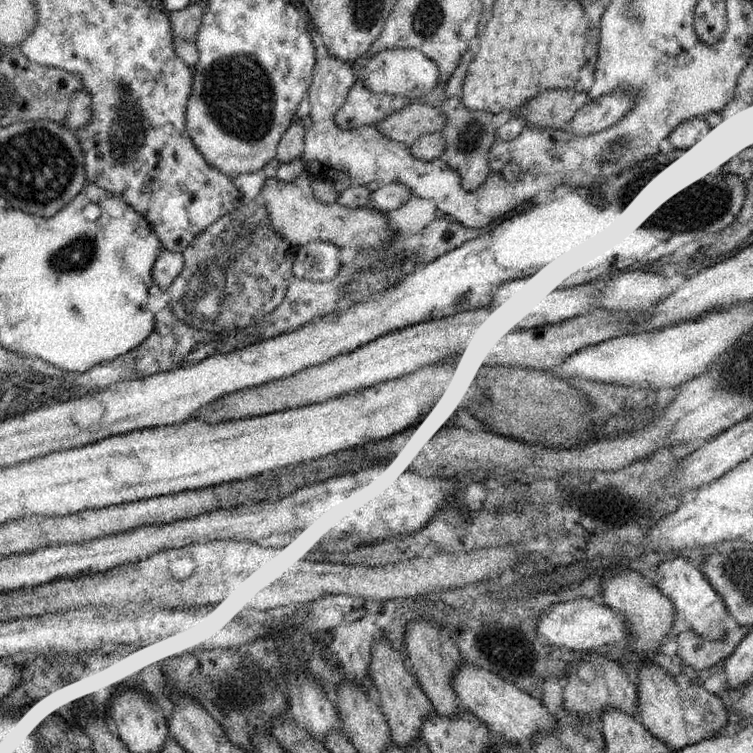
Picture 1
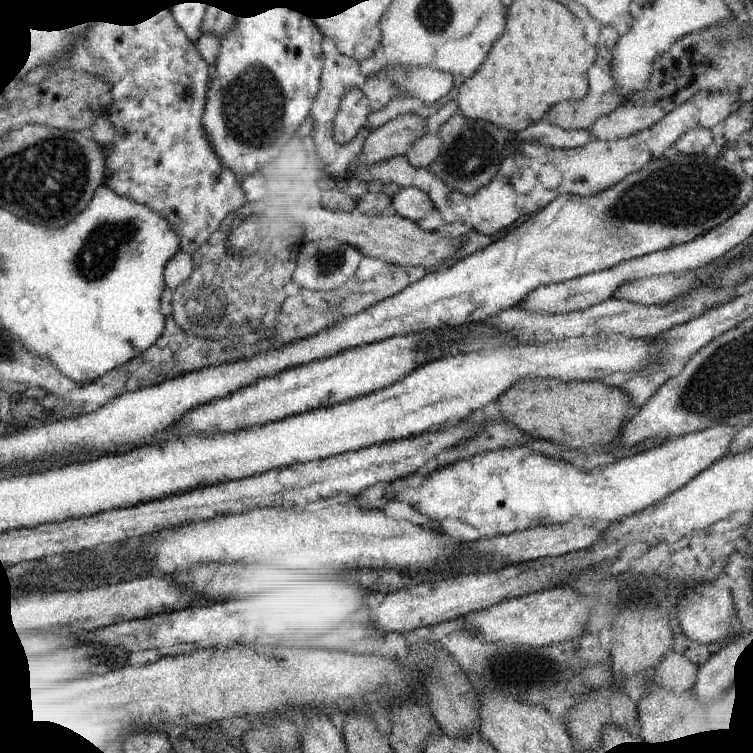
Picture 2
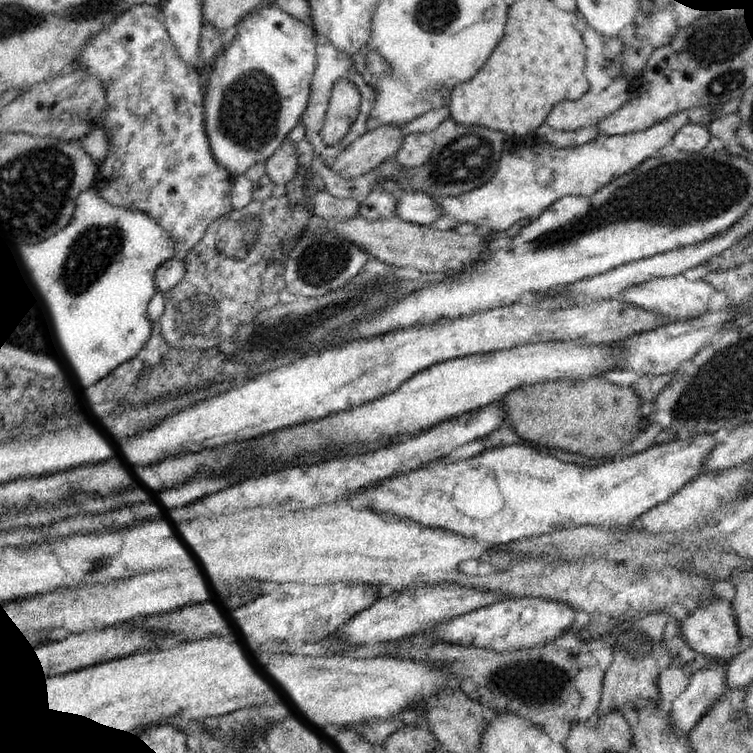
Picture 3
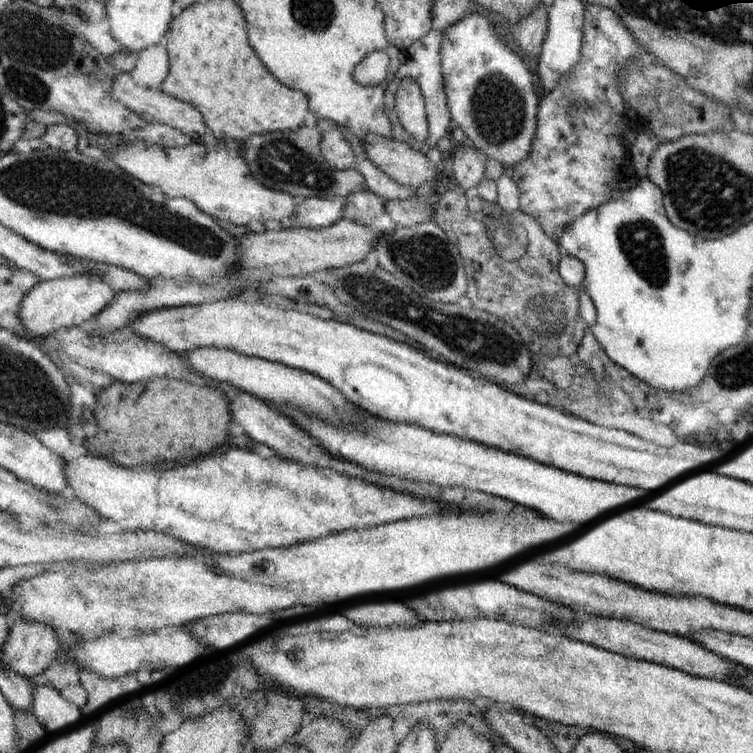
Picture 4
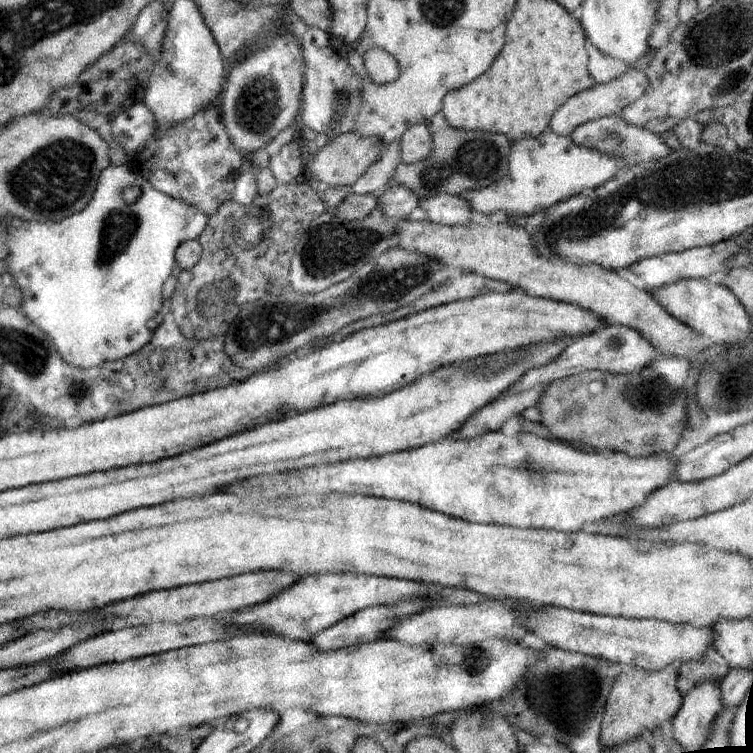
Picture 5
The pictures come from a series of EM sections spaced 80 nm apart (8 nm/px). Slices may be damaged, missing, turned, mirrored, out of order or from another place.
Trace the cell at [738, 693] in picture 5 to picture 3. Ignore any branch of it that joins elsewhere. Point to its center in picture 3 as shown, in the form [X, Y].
[743, 669]

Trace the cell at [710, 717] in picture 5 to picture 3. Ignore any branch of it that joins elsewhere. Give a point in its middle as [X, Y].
[706, 687]

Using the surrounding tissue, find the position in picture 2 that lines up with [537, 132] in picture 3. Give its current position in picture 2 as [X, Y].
[540, 130]

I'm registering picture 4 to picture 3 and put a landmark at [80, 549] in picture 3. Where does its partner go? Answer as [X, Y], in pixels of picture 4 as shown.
[679, 546]

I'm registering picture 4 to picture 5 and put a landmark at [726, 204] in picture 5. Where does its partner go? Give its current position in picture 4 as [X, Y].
[27, 207]

